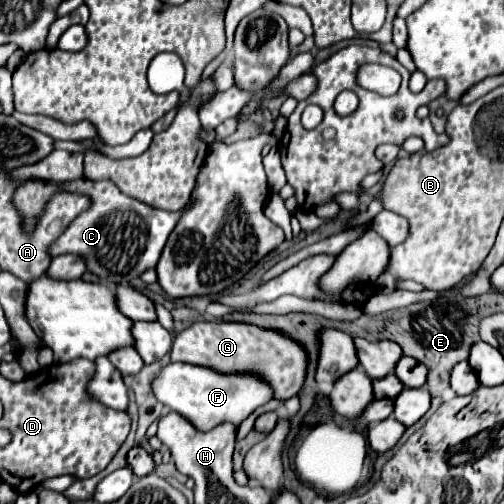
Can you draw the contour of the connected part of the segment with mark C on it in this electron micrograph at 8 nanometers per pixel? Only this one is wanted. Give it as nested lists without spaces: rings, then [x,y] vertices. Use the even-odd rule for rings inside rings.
[[[79,178],[67,182],[65,188],[69,192],[81,192],[91,196],[93,204],[89,210],[79,214],[69,224],[69,228],[55,240],[55,244],[51,244],[49,248],[51,256],[59,256],[59,254],[81,256],[89,272],[115,286],[123,282],[131,282],[133,278],[141,276],[145,270],[157,266],[169,234],[173,232],[181,214],[189,210],[193,204],[193,200],[189,200],[179,212],[163,212],[159,208],[149,208],[149,204],[125,196],[109,180],[93,182],[87,178]]]

